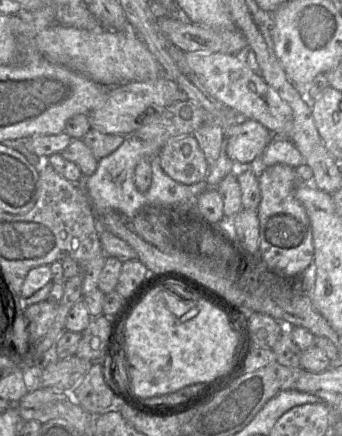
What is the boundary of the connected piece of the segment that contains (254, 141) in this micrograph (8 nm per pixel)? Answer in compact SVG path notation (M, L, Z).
M253 119L224 129L225 152L236 165L250 165L273 137L264 125Z

